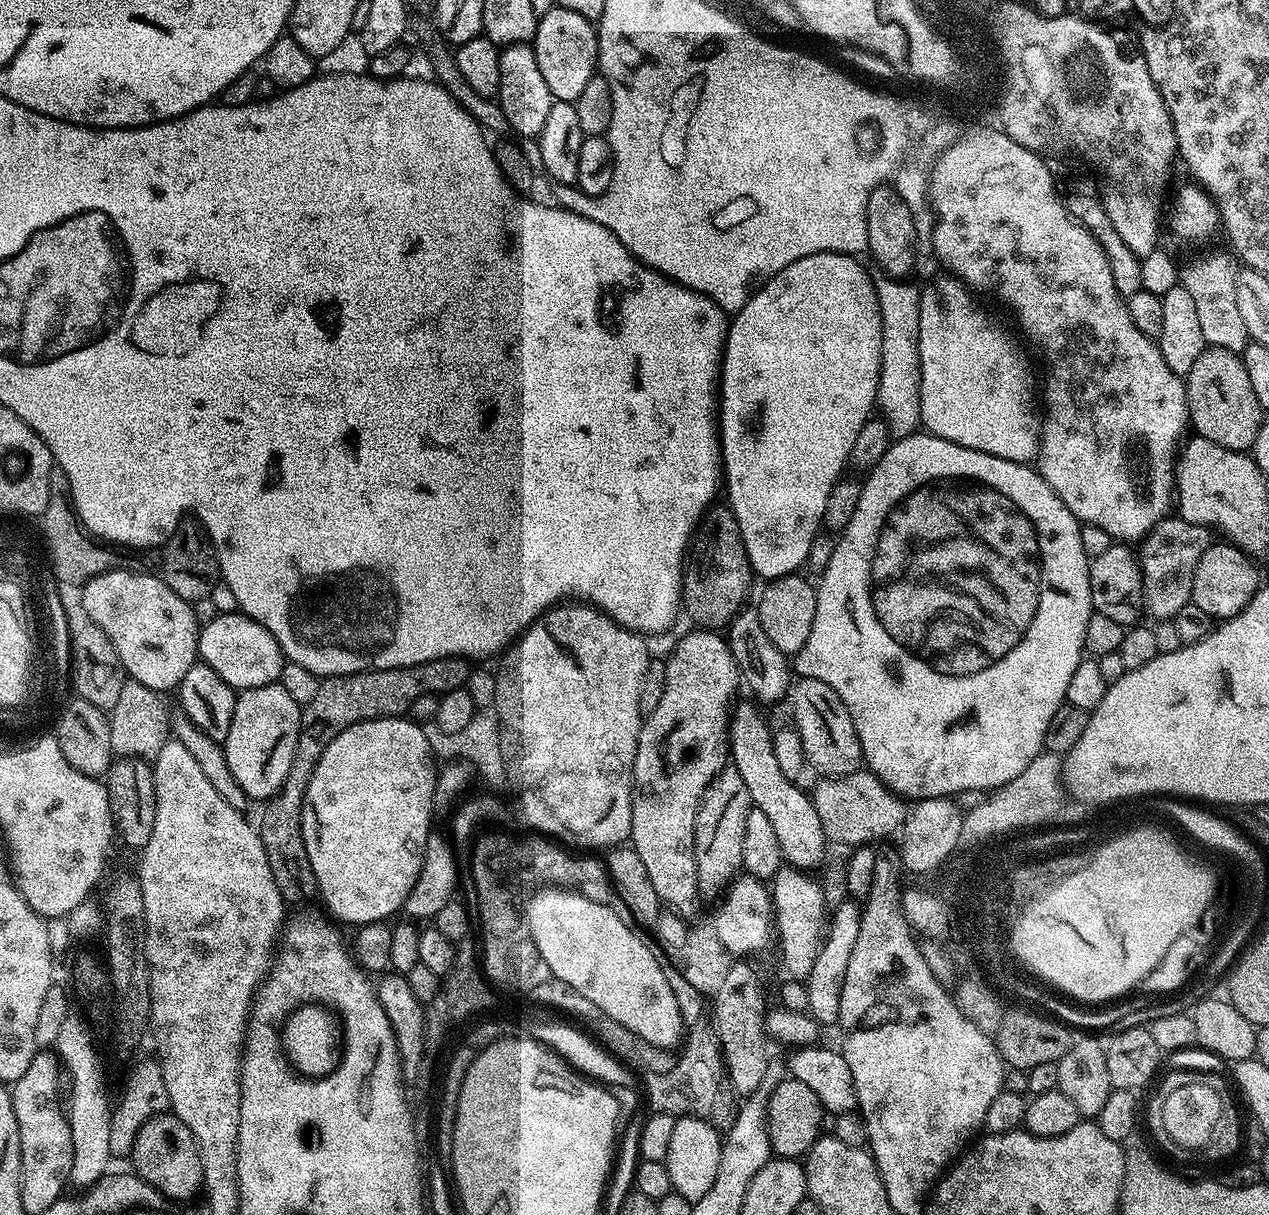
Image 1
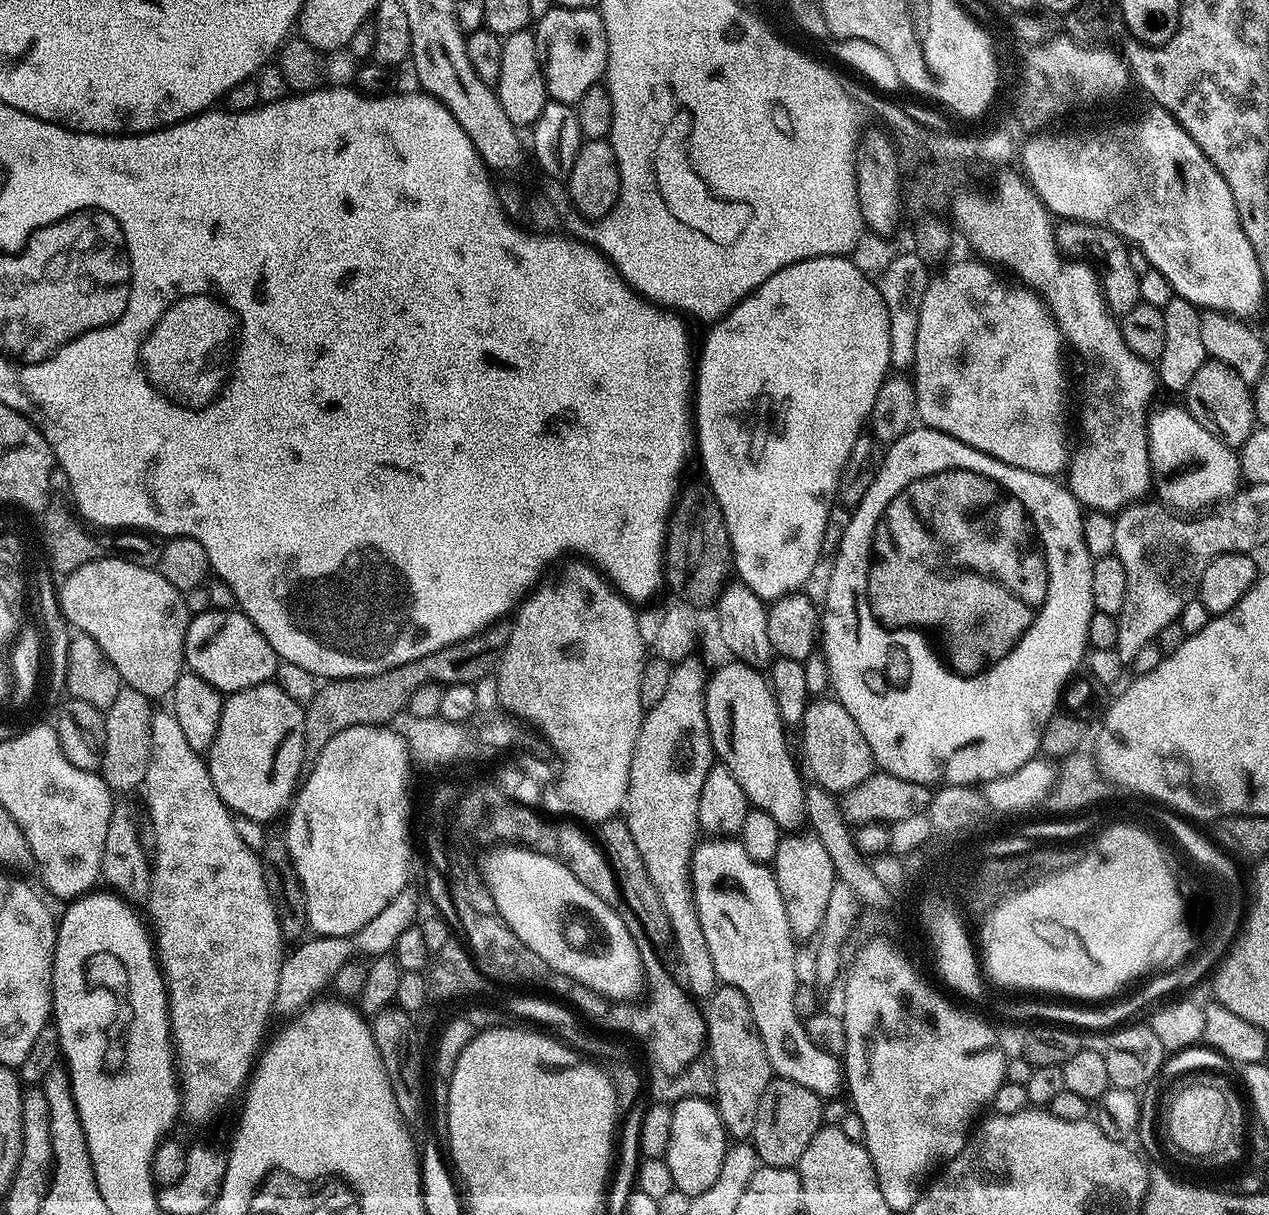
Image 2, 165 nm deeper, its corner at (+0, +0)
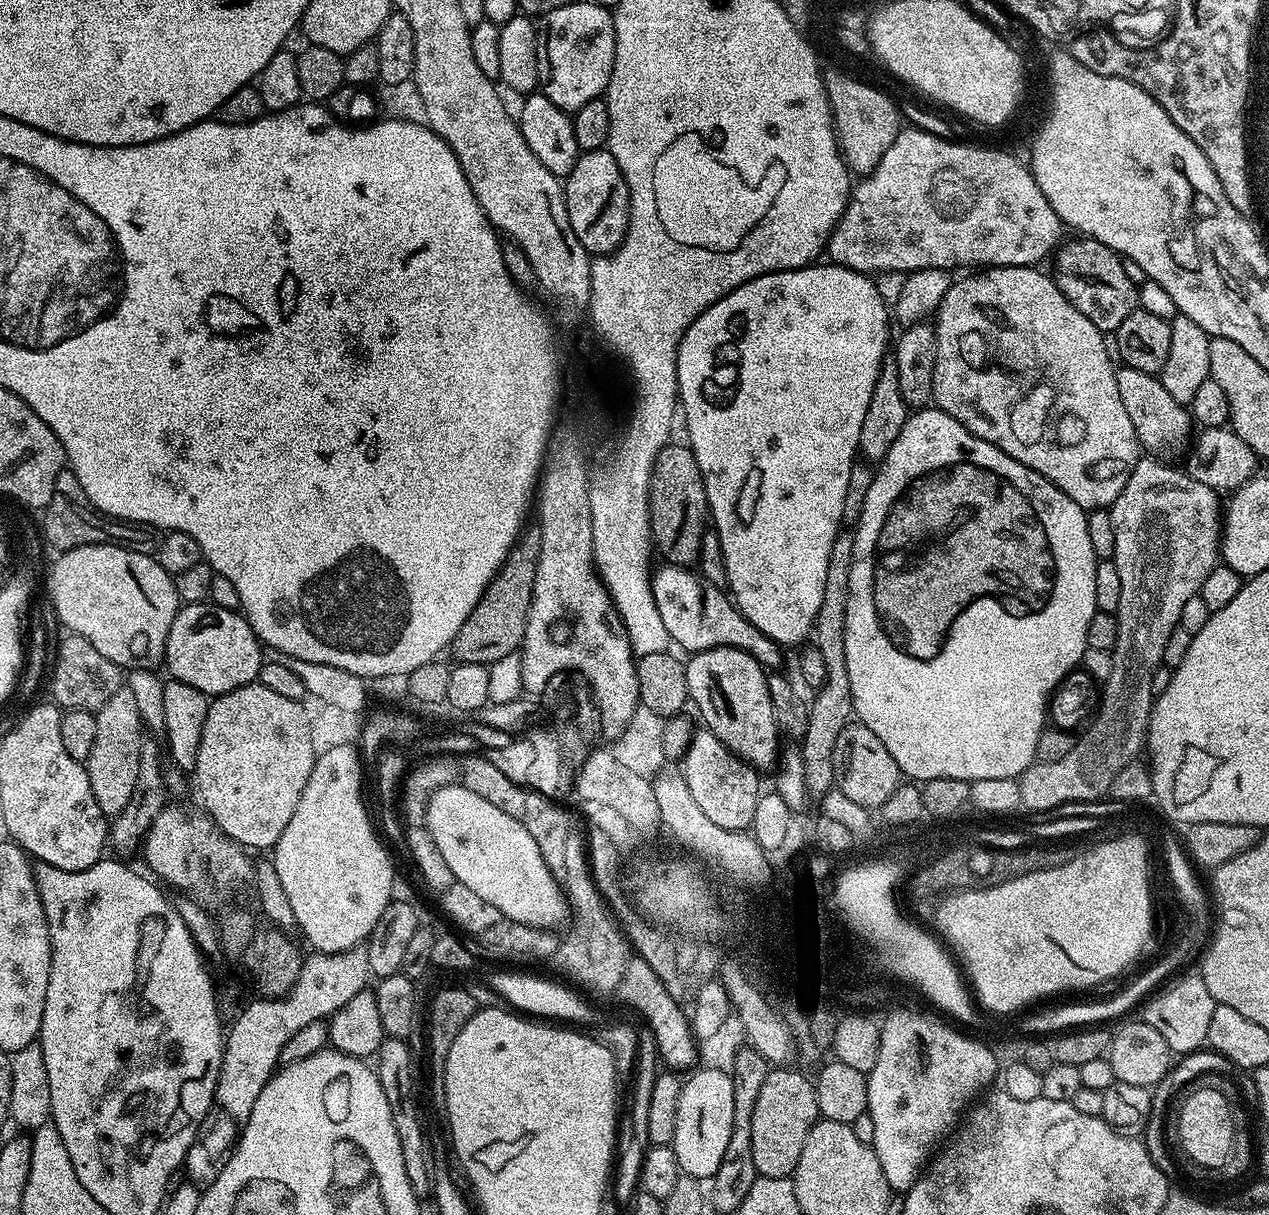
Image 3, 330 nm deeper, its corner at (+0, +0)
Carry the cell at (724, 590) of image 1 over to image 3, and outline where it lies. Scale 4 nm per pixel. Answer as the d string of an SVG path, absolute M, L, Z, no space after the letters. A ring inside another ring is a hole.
M669 442L656 455L656 461L652 467L652 477L648 483L648 519L652 522L652 542L655 551L659 555L661 552L667 563L692 566L699 561L702 538L710 528L710 513L704 479L700 473L698 462L687 443L675 444L675 442Z

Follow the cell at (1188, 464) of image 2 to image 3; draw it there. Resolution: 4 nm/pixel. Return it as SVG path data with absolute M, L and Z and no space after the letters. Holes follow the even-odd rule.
M1127 366L1117 367L1118 394L1122 406L1126 406L1126 414L1130 414L1130 422L1134 422L1136 437L1141 445L1148 448L1149 453L1156 454L1159 448L1176 448L1184 440L1188 427L1193 427L1194 421L1189 409L1170 398L1166 386L1156 376L1146 374L1142 370L1134 370Z

